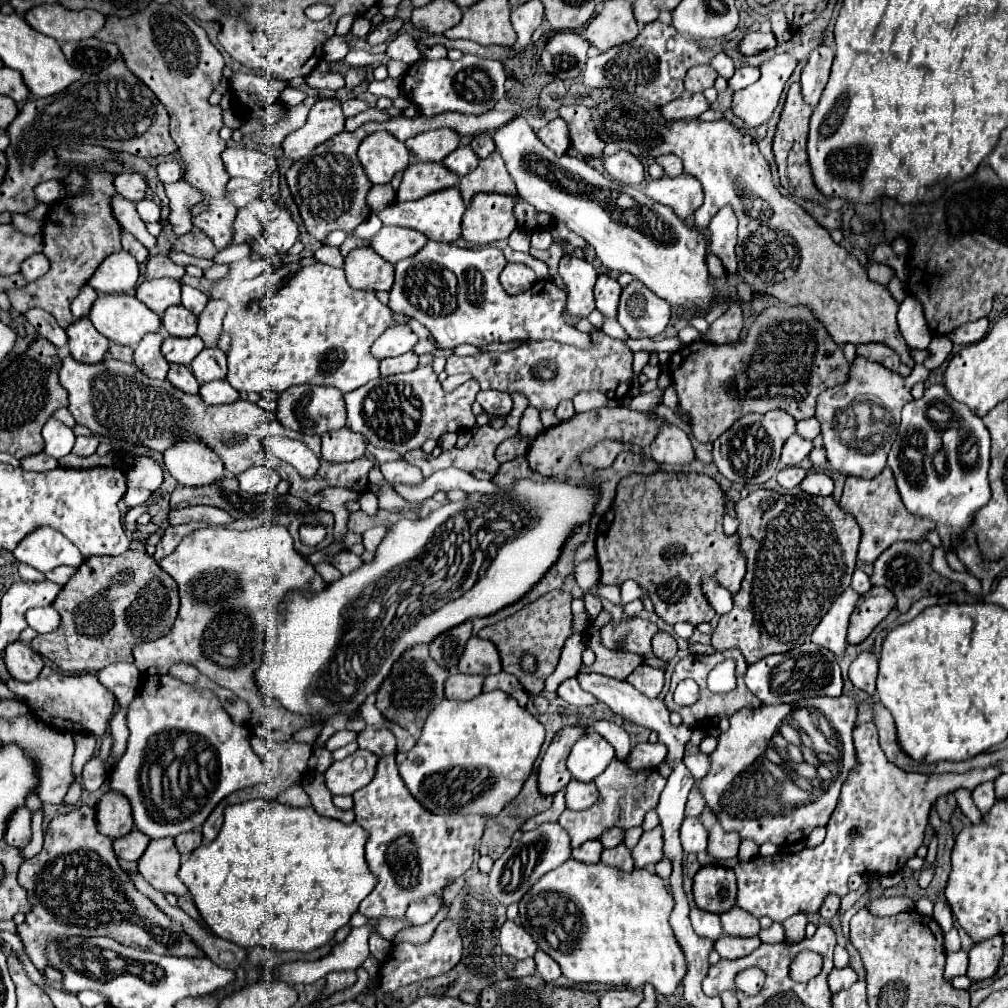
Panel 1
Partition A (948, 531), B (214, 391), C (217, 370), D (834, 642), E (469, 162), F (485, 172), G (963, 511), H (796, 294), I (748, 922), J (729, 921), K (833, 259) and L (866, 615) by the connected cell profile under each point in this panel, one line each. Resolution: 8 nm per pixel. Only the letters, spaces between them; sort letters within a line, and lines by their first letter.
A G
B
C
D
E
F
H K
I J
L

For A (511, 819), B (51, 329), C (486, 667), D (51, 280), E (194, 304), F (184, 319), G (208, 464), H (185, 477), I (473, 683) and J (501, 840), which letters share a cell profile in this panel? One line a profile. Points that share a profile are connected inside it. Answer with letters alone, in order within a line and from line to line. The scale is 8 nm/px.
A J
B
C
D
E
F
G H
I

